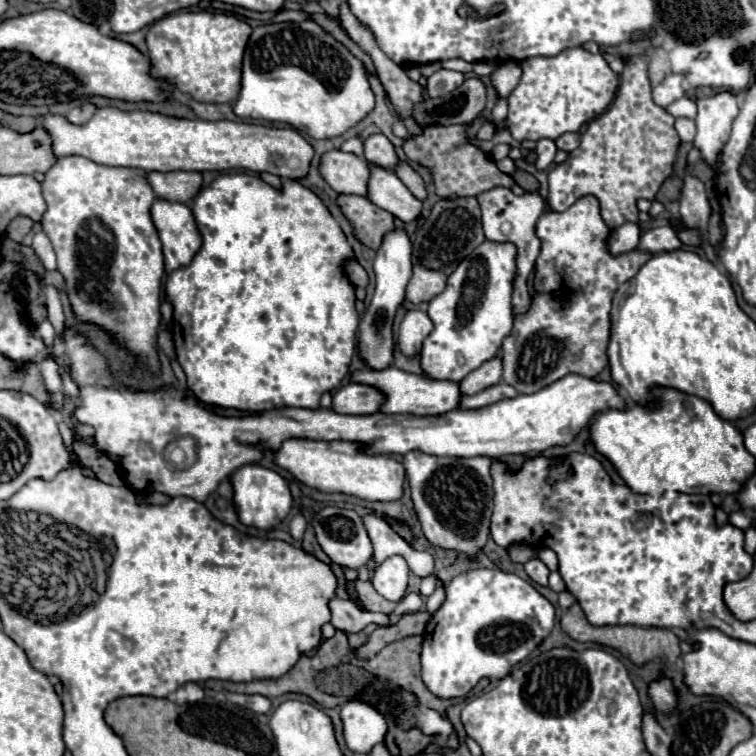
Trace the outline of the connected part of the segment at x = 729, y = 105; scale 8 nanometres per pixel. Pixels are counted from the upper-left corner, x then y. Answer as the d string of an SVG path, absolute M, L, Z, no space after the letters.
M721 91L713 97L701 97L697 99L697 109L697 135L693 143L701 149L701 155L707 161L707 165L715 169L721 149L729 139L733 119L739 111L737 95L731 91Z

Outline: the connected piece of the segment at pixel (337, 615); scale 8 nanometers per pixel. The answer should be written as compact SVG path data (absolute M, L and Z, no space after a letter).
M335 597L329 603L329 607L331 607L331 615L333 615L331 625L345 633L361 633L369 623L387 625L387 617L383 613L373 613L373 611L361 609L349 599Z

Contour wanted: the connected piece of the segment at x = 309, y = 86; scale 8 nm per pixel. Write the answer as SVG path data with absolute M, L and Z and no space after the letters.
M313 19L301 23L269 23L255 27L243 57L241 93L235 103L239 117L287 123L303 135L315 139L331 139L343 135L355 123L365 119L375 109L375 95L369 85L369 75L363 65L341 41L329 35Z

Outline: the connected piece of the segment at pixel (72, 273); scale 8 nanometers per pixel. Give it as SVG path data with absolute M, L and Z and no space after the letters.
M69 155L59 159L43 179L43 197L47 201L47 211L41 221L41 229L49 235L55 255L57 269L67 281L67 295L73 313L79 321L89 321L101 325L105 331L113 333L119 343L127 345L129 351L141 355L153 371L159 371L159 359L155 351L157 327L161 321L159 301L161 301L161 279L163 255L157 229L151 221L149 209L157 199L155 191L147 187L145 171L125 169L125 167L103 167L83 159L79 155Z

